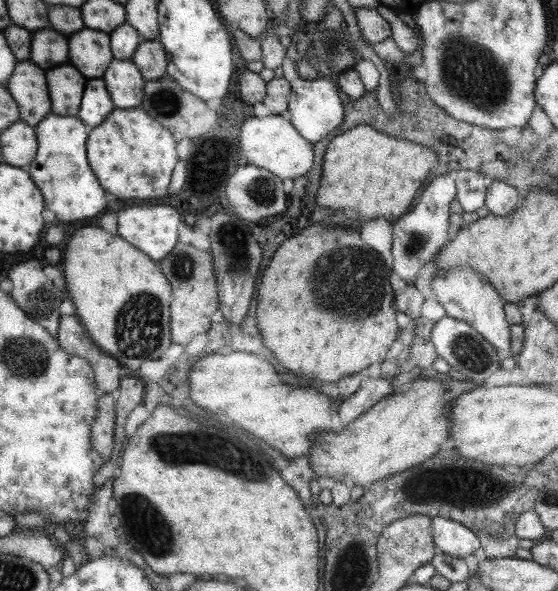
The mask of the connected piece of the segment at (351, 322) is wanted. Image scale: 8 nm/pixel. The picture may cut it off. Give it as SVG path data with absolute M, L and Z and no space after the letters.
M315 224L315 226L309 226L305 230L298 231L296 235L288 237L289 240L285 240L273 254L273 258L264 267L263 274L260 276L257 296L255 296L255 302L257 302L255 312L256 327L259 330L259 334L262 338L262 343L265 348L273 355L277 356L277 362L292 372L293 376L296 376L302 382L311 381L315 385L319 385L323 382L337 382L341 378L351 376L355 372L360 372L363 368L367 368L369 364L373 362L383 362L386 360L385 354L390 349L389 346L393 344L395 336L397 336L397 324L395 323L393 292L389 288L389 270L383 266L383 260L377 252L373 252L367 244L364 244L359 235L355 231L351 231L349 227L345 226L323 226L323 224Z

